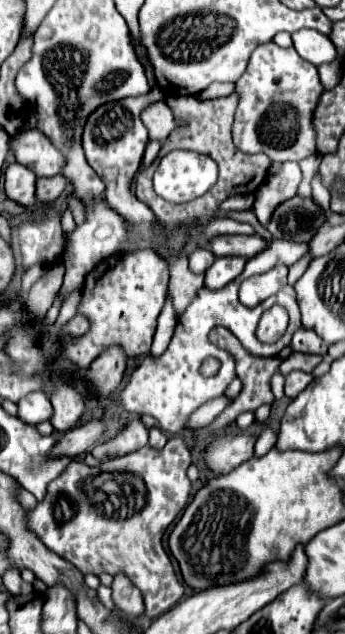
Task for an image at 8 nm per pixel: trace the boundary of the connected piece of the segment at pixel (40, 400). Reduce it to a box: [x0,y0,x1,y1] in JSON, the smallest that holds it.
[17,392,53,426]

